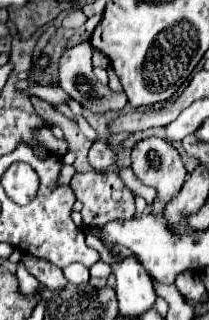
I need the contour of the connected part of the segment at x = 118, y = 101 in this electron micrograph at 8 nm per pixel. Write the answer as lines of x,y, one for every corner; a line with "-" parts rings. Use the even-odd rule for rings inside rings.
82,42
70,50
64,50
60,58
60,88
78,104
82,104
92,114
120,112
126,106
124,92
112,92
108,86
100,84
92,72
92,52
90,42

